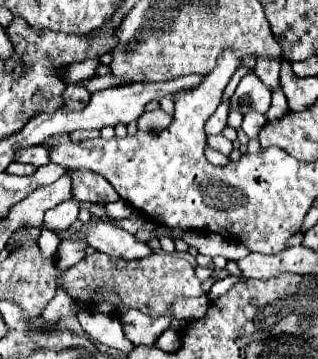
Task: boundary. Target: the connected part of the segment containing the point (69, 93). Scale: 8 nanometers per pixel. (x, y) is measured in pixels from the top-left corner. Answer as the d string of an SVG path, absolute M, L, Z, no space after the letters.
M71 83L71 85L67 85L67 89L63 93L63 101L65 101L63 107L67 107L67 109L83 109L85 103L89 103L89 97L91 95L85 89L83 83Z

